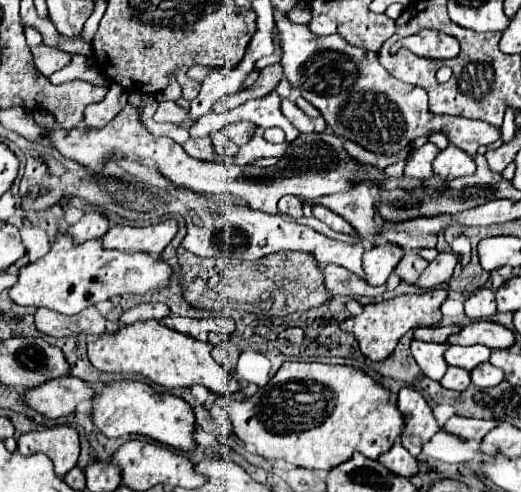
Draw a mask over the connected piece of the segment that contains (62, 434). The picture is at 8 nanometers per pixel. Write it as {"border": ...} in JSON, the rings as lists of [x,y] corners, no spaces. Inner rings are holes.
{"border":[[[54,427],[44,431],[30,431],[20,435],[18,439],[20,455],[44,453],[52,459],[56,475],[66,475],[78,461],[80,441],[78,431],[74,427]]]}

